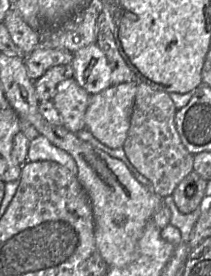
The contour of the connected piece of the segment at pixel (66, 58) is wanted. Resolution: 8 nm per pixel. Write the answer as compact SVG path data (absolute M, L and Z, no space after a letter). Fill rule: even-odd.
M42 41L24 59L30 78L35 81L40 78L49 68L57 65L70 66L74 53L66 49L51 48Z

